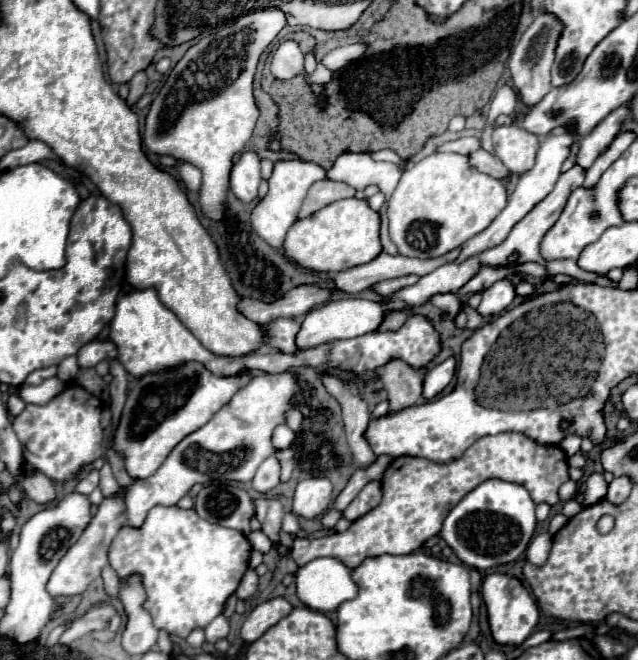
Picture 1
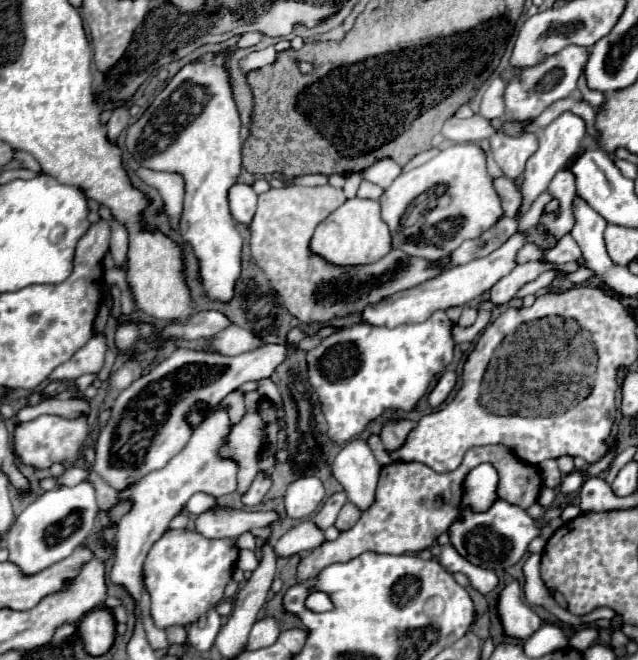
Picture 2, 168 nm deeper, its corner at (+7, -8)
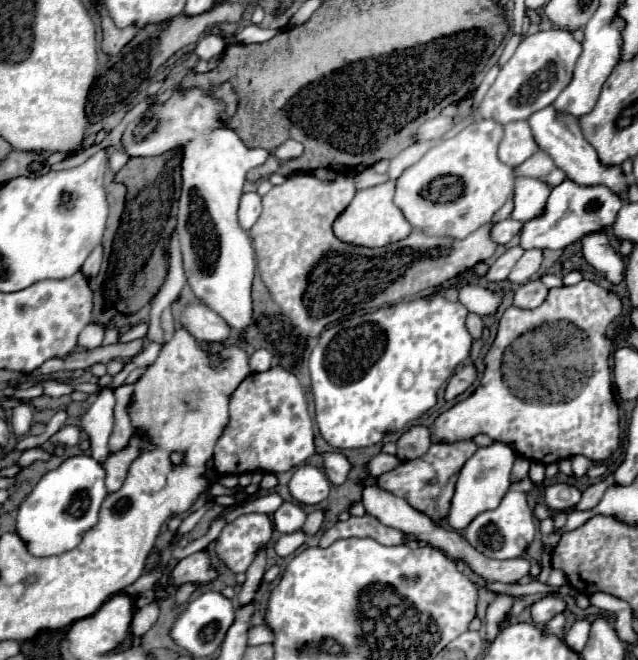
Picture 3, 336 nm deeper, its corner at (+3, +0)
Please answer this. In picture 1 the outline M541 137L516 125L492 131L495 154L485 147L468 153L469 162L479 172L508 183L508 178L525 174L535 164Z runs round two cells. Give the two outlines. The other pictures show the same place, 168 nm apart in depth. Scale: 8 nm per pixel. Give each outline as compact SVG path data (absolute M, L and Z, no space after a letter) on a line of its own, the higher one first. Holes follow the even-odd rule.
M516 125L498 127L492 131L495 155L513 177L525 174L535 164L541 137Z
M485 147L481 150L468 153L469 162L474 165L479 172L488 174L497 180L508 183L508 178L512 179L510 171L507 171L506 166L495 154L490 154L491 151Z

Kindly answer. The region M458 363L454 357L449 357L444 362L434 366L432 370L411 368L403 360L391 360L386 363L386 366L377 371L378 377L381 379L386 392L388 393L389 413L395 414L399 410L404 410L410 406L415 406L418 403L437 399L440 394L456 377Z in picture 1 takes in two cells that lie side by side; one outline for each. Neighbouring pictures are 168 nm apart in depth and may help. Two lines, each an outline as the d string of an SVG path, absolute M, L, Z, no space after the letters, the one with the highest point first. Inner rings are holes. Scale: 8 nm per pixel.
M449 357L444 362L434 366L432 370L428 370L424 377L423 383L423 399L431 401L437 399L440 394L456 377L458 363L454 357Z
M391 360L377 371L388 393L389 413L395 414L424 401L423 383L427 368L411 368L403 360Z

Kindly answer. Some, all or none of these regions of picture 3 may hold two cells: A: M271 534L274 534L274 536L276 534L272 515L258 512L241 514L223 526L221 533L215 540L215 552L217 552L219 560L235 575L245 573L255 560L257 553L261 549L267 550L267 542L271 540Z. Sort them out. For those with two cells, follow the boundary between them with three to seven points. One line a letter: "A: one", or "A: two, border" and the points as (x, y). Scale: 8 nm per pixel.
A: one

